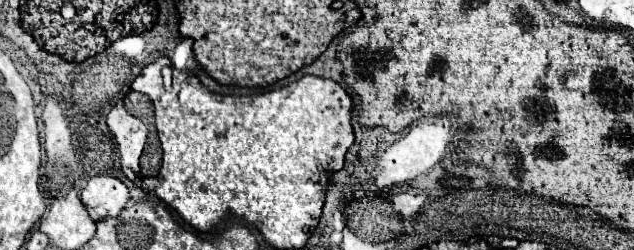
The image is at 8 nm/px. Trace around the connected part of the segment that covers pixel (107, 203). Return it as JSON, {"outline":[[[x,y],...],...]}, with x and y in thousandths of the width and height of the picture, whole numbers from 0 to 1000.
{"outline":[[[151,700],[126,772],[126,804],[148,884],[183,868],[202,804],[199,740],[174,700]]]}

